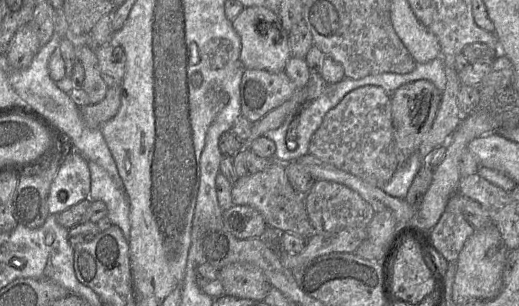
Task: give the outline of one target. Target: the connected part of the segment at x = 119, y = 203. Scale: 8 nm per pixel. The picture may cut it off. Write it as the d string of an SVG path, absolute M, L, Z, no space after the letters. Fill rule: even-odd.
M88 161L90 172L90 196L92 201L103 201L107 206L107 217L118 226L124 237L130 238L129 202L127 195L102 167Z

